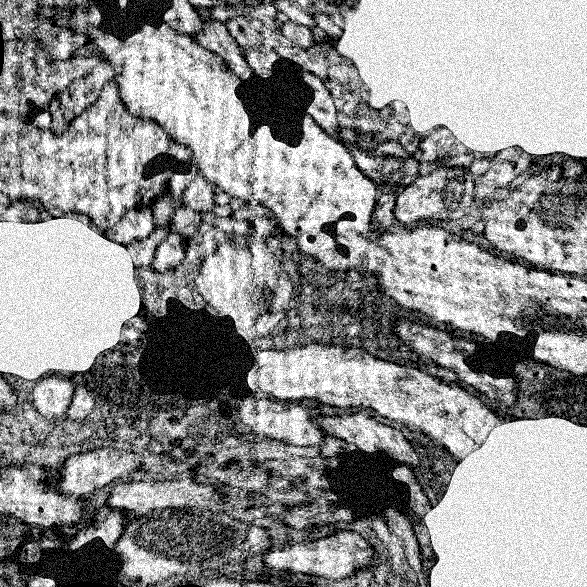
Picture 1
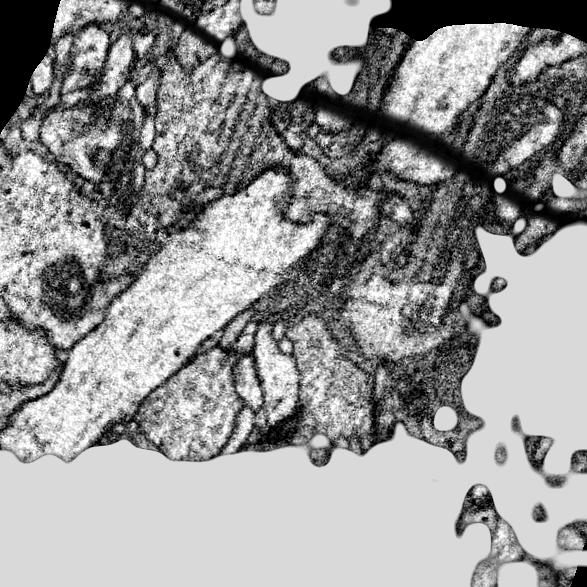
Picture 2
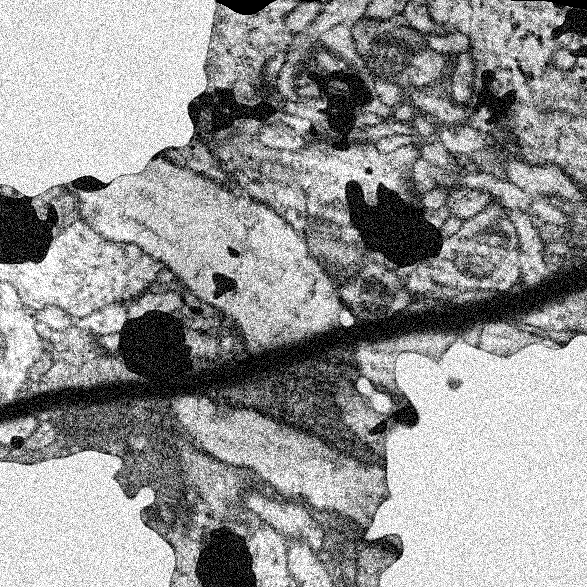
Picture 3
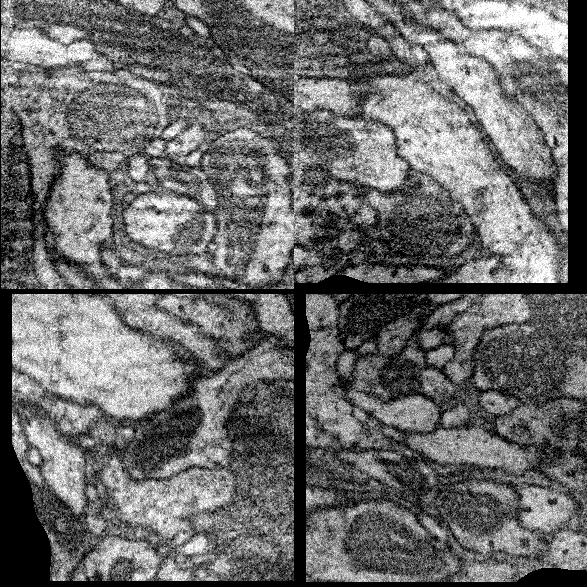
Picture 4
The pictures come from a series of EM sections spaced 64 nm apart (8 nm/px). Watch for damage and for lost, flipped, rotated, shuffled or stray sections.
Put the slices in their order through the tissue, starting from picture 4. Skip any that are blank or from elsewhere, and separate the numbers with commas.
4, 2, 3, 1

